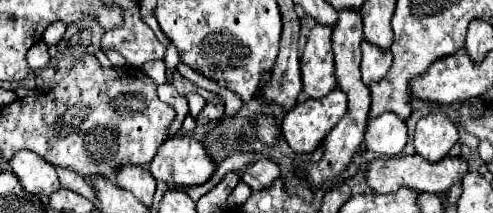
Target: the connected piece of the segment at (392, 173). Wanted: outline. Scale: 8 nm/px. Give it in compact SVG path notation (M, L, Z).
M401 155L401 157L377 157L369 163L365 171L365 181L371 191L375 193L395 193L399 187L411 187L411 189L439 189L439 191L427 191L427 193L443 193L451 185L459 183L467 175L467 163L461 157L445 157L439 163L429 163L421 155Z

